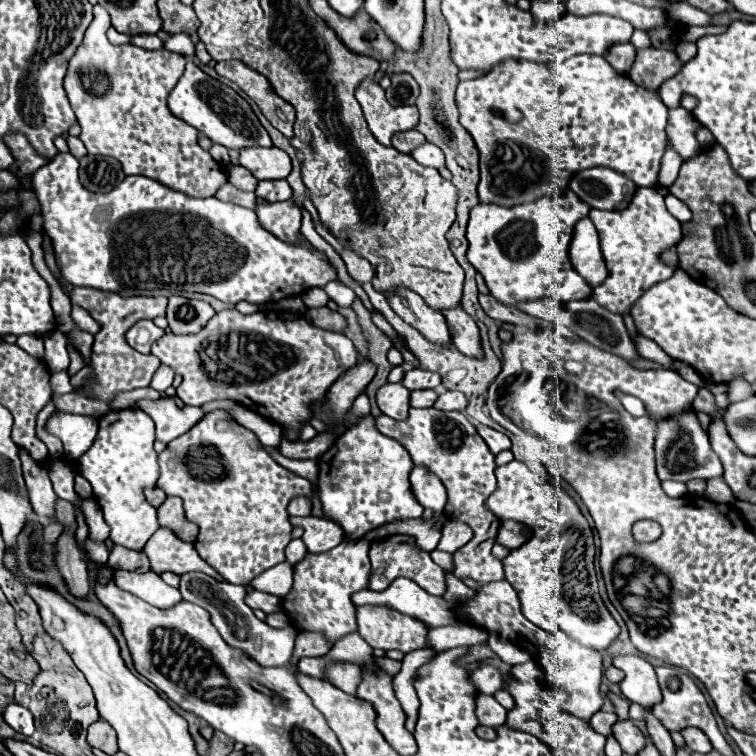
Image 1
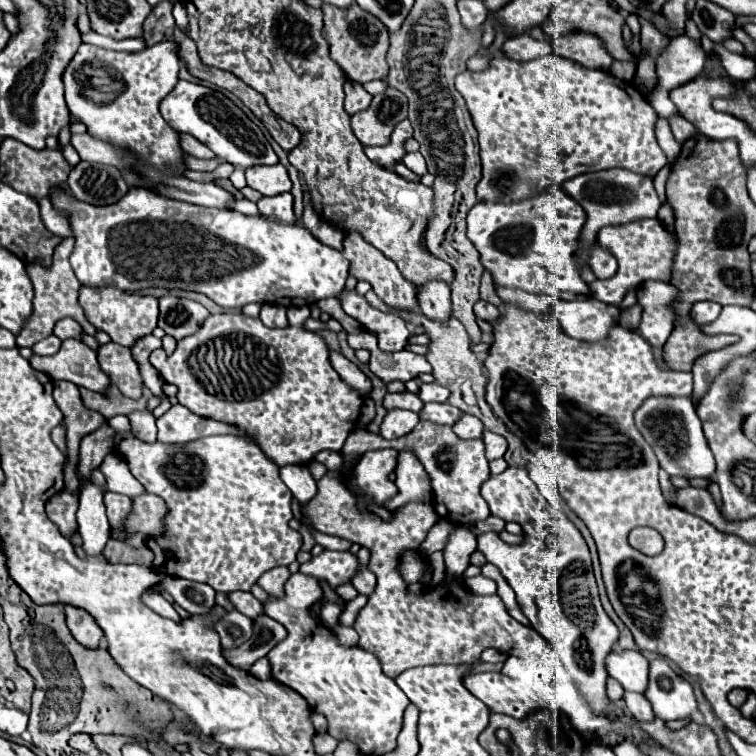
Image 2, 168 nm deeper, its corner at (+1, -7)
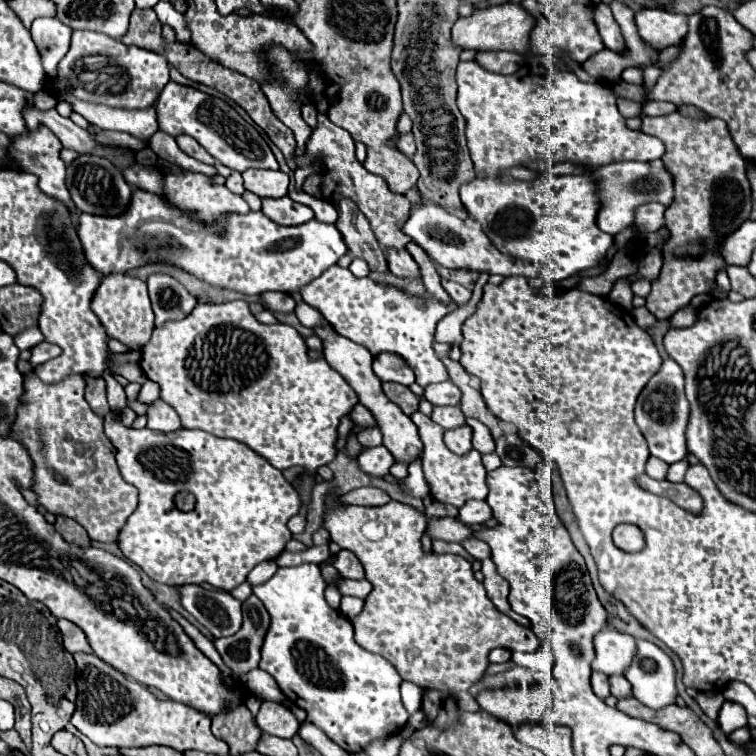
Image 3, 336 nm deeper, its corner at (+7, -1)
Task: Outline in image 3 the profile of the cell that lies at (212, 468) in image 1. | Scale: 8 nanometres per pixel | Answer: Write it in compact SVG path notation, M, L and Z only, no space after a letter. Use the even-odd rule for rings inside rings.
M110 411L106 417L104 417L104 433L106 437L112 441L112 445L116 447L116 461L118 461L118 467L120 467L120 473L122 477L132 483L138 493L140 493L140 503L136 507L136 511L128 517L126 521L126 527L120 531L120 539L118 539L118 547L122 549L122 553L132 561L136 563L152 581L156 583L164 583L164 585L184 585L184 583L210 583L212 587L218 587L222 591L230 591L234 587L238 587L240 583L244 583L246 575L262 561L270 561L270 559L276 559L286 543L292 539L292 533L288 529L288 519L292 515L298 513L300 509L300 497L296 493L296 489L292 487L290 481L286 481L286 477L282 475L280 469L268 465L268 461L264 461L264 457L260 457L258 453L252 453L252 449L248 449L248 445L240 443L240 441L232 441L232 439L220 439L216 435L210 435L210 433L204 433L204 431L190 431L190 429L176 429L176 431L170 431L170 433L162 433L162 431L152 431L148 427L144 429L132 429L132 427L124 427L122 421L120 421L120 415ZM180 491L190 491L194 497L196 497L196 505L192 511L180 511L176 507L176 493Z

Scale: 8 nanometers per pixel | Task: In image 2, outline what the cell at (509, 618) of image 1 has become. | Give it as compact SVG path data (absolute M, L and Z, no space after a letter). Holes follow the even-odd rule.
M328 471L318 481L318 495L308 503L306 515L310 515L314 529L358 543L372 553L370 571L376 575L378 585L354 623L354 629L360 635L358 645L374 653L380 659L384 673L392 679L396 679L402 671L420 665L450 663L476 667L480 663L480 653L488 647L498 649L509 657L524 659L524 673L510 679L524 683L528 695L536 697L536 711L548 709L554 715L548 725L552 747L556 747L557 742L557 746L560 745L561 734L566 739L570 737L573 727L567 716L569 709L587 709L587 713L594 711L588 707L586 699L578 695L572 673L566 673L564 661L542 635L512 619L498 595L474 595L464 585L464 571L470 565L470 555L476 551L476 535L466 527L458 527L446 545L448 579L438 587L412 595L408 583L398 571L398 565L408 549L416 551L420 547L430 527L440 519L438 513L430 503L406 503L392 513L390 521L382 521L378 515L358 509L354 493L350 493L346 483L342 483L340 475L340 471Z

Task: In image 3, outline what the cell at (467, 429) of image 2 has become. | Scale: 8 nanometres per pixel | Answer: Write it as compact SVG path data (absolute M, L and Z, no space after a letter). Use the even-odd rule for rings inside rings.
M464 425L460 429L448 429L444 433L444 443L450 451L464 455L472 449L472 429L468 429L468 425Z

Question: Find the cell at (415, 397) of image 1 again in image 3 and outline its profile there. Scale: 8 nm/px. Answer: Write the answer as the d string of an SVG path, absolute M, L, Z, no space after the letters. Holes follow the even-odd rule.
M446 405L446 407L434 407L432 421L442 425L444 429L454 429L454 427L464 425L466 417L464 417L464 413L460 413L458 405L456 407L454 405Z

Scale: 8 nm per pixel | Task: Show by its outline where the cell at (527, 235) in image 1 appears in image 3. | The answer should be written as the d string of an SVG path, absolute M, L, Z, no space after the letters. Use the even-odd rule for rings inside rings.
M550 171L542 173L534 181L502 181L502 179L474 179L460 187L460 199L474 221L478 221L488 233L488 239L496 249L508 253L514 259L528 261L530 265L544 267L542 279L548 283L558 283L572 277L578 271L592 269L606 259L612 247L612 235L604 233L596 225L596 213L600 209L594 181L584 175L554 175Z

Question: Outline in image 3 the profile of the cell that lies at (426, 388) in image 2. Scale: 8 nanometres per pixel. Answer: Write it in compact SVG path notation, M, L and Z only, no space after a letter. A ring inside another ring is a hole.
M452 381L432 383L432 385L424 387L424 397L432 405L458 405L458 401L460 401L460 389Z

